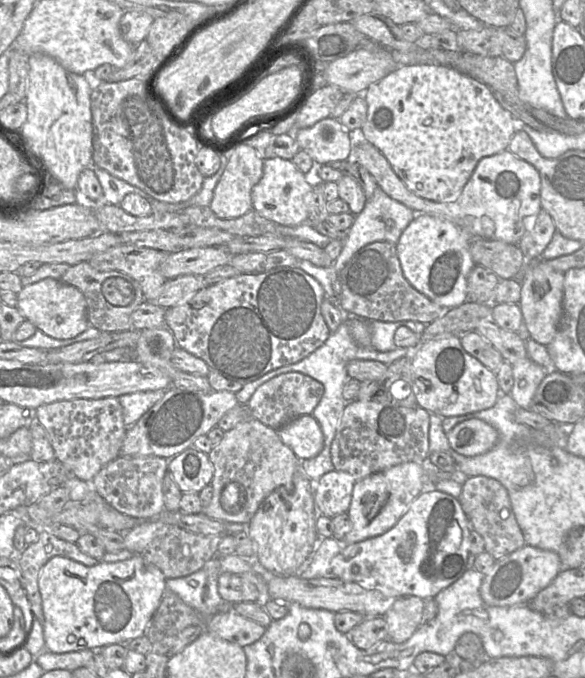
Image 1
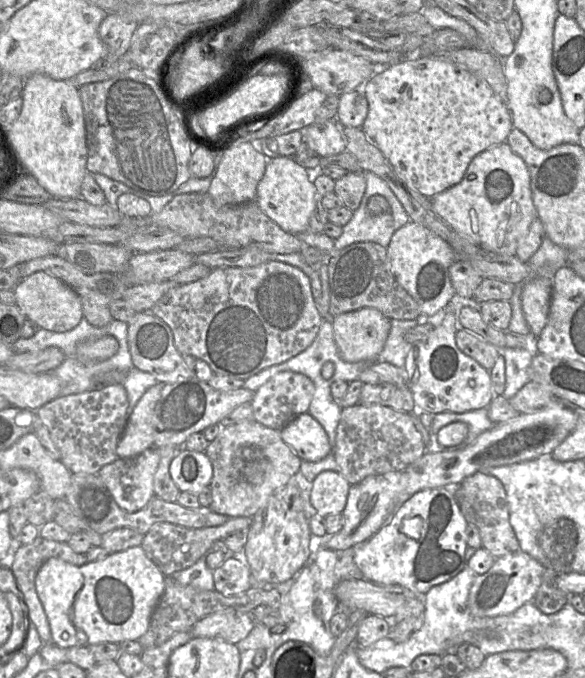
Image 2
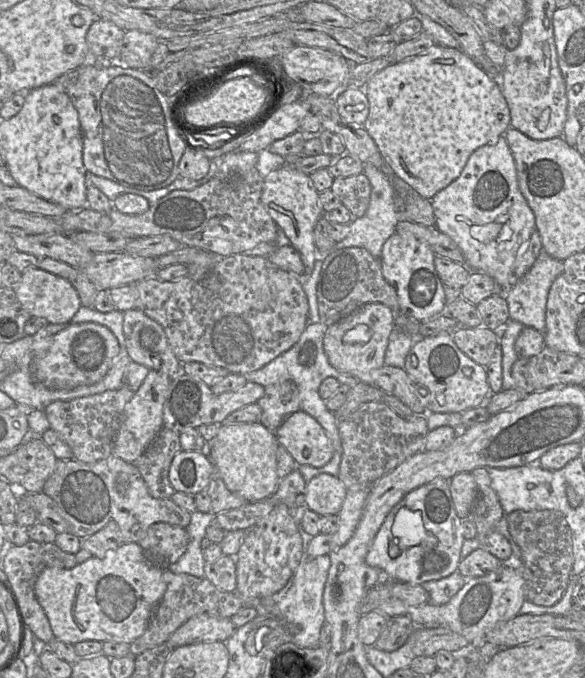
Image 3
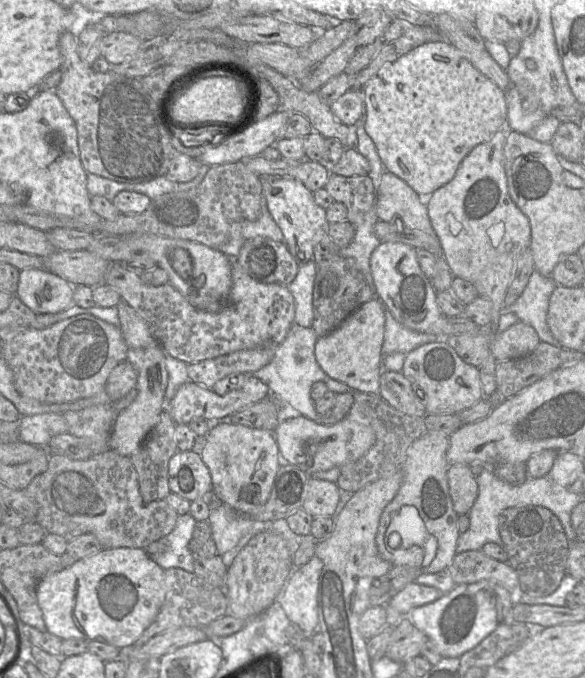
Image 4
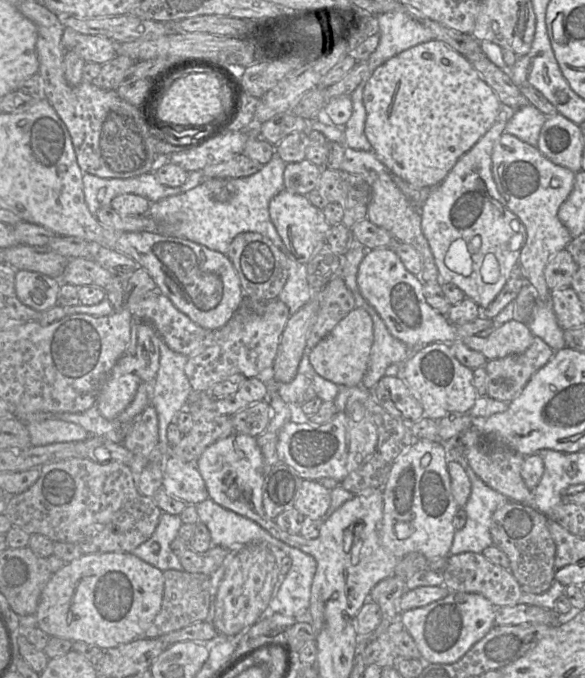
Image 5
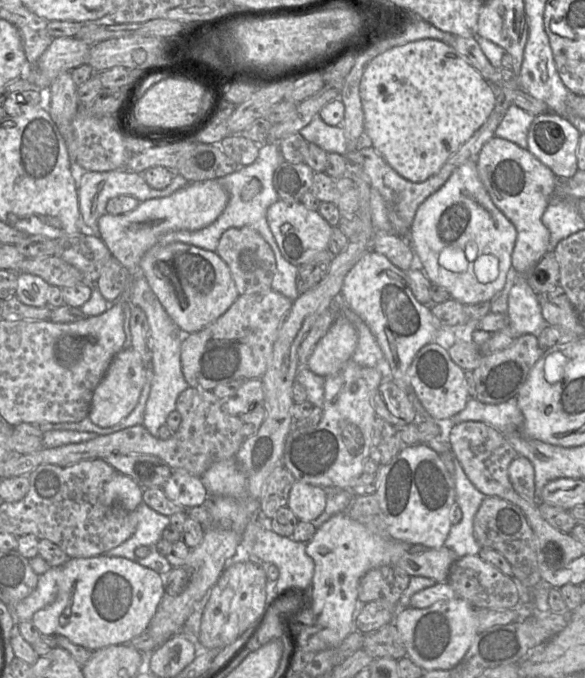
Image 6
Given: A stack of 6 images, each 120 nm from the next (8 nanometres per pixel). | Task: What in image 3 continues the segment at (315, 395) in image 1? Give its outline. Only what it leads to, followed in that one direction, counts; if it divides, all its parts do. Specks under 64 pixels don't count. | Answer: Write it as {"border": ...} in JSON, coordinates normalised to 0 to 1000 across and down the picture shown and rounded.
{"border":[[[496,560],[455,569],[450,586],[438,594],[448,603],[443,622],[465,637],[491,614],[515,603],[511,574]]]}

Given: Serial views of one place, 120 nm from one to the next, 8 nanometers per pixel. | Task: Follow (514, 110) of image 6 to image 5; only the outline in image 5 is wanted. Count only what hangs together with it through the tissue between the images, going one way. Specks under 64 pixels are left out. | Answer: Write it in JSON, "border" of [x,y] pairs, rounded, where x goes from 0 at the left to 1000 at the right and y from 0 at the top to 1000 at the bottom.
{"border":[[[909,155],[882,161],[863,187],[863,196],[874,198],[894,209],[918,217],[920,204],[935,171]]]}

